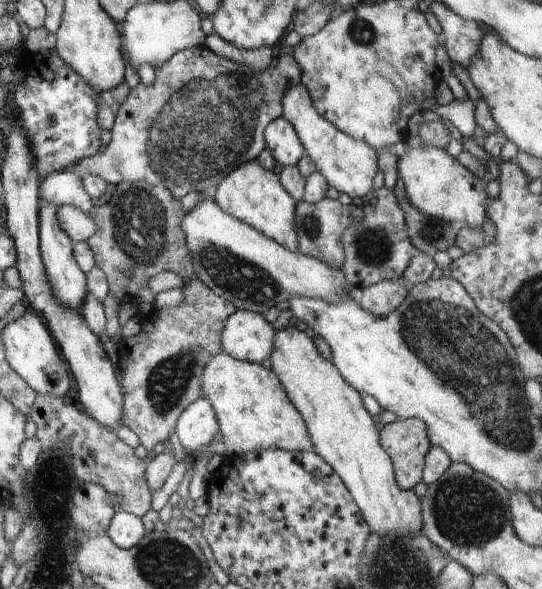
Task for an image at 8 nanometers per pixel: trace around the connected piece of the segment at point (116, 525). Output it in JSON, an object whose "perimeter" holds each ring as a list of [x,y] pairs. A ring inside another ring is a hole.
{"perimeter":[[[125,510],[115,512],[107,527],[107,536],[121,550],[137,545],[146,533],[142,519]]]}

